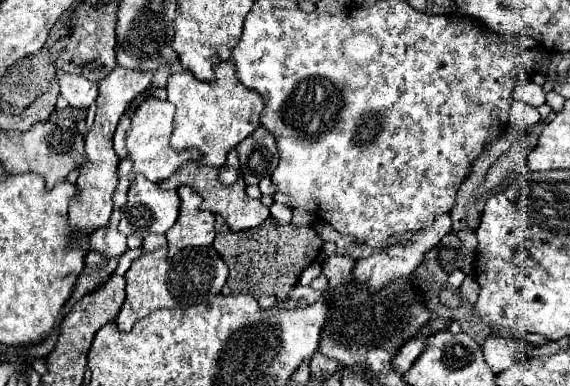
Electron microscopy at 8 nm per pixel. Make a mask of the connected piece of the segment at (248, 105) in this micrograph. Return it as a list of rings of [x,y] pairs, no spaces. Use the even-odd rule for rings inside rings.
[[[230,61],[220,63],[216,73],[218,79],[214,83],[202,83],[192,75],[192,71],[186,69],[174,73],[166,85],[168,101],[176,105],[174,133],[170,145],[174,147],[174,151],[198,149],[202,153],[200,165],[210,165],[210,167],[222,167],[226,163],[228,151],[258,129],[260,125],[258,117],[264,107],[262,97],[256,91],[246,89],[236,79]]]

